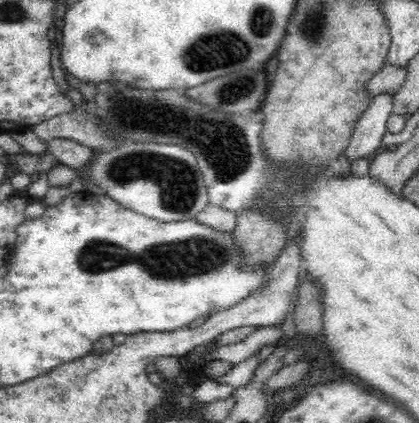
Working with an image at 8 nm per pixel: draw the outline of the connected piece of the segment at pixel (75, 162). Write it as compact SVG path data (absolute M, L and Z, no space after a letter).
M57 138L50 143L44 143L49 151L60 164L76 169L77 171L86 168L95 158L93 151L72 140L66 138Z

